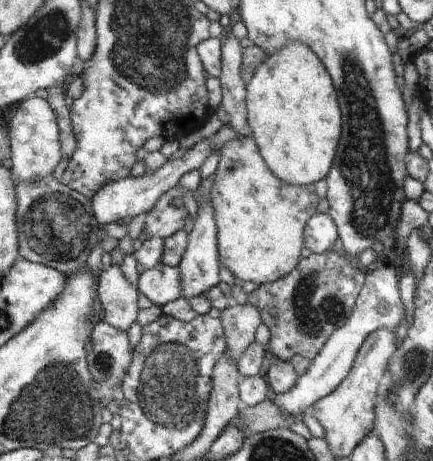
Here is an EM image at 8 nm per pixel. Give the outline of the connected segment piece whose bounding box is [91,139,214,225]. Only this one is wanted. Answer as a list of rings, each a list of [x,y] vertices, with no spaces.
[[[202,139],[188,149],[182,158],[178,158],[173,162],[166,161],[165,164],[155,172],[146,172],[143,176],[133,178],[131,176],[125,179],[119,179],[112,183],[104,185],[92,198],[91,205],[94,216],[99,224],[108,224],[116,222],[118,219],[130,219],[150,210],[156,201],[171,188],[179,186],[179,183],[188,172],[198,170],[204,160],[214,151],[210,139]]]

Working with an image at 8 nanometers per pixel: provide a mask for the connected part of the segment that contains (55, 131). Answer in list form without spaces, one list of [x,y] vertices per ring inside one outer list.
[[[34,96],[21,101],[8,128],[12,160],[10,171],[16,175],[17,181],[34,182],[52,176],[62,156],[59,126],[50,103],[46,99]]]

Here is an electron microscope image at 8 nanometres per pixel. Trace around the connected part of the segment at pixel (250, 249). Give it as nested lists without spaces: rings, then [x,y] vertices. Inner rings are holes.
[[[238,135],[232,140],[224,143],[219,154],[218,166],[215,173],[212,176],[213,187],[211,188],[211,203],[215,210],[215,221],[217,224],[217,251],[221,260],[221,263],[232,272],[235,278],[239,282],[255,282],[258,285],[264,283],[271,283],[279,278],[285,277],[288,273],[296,268],[298,261],[301,259],[300,251],[305,246],[304,240],[304,227],[312,215],[315,215],[318,210],[318,201],[320,198],[316,195],[316,192],[312,189],[312,186],[304,185],[291,185],[280,180],[269,168],[262,155],[260,154],[259,148],[257,147],[256,141],[249,136]]]

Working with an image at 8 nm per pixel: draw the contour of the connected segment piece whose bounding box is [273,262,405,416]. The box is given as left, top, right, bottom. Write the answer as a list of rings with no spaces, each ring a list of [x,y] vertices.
[[[385,262],[367,270],[364,286],[360,289],[353,313],[349,315],[346,324],[338,327],[328,337],[322,350],[311,360],[306,374],[298,377],[295,386],[273,400],[285,413],[302,416],[317,400],[334,392],[348,376],[358,349],[372,331],[384,327],[392,332],[396,331],[400,322],[404,320],[405,312],[398,291],[399,282],[398,272]]]

